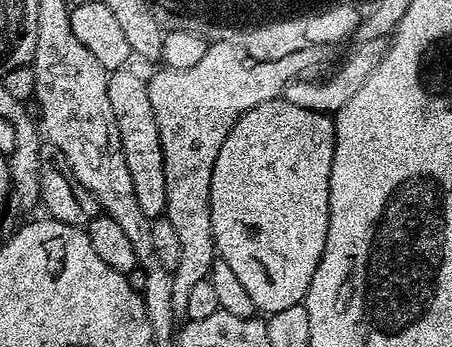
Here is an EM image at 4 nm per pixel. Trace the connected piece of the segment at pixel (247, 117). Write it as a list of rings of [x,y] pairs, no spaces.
[[[280,96],[273,100],[265,100],[265,104],[257,104],[257,108],[246,110],[237,120],[237,124],[233,124],[229,136],[225,136],[225,144],[221,144],[221,152],[217,152],[217,164],[213,164],[213,184],[211,185],[211,215],[213,216],[215,249],[218,257],[227,262],[229,268],[233,268],[245,292],[249,292],[256,311],[264,315],[270,316],[282,312],[284,308],[300,305],[306,299],[309,288],[313,284],[313,272],[317,272],[317,264],[321,264],[321,256],[325,252],[325,236],[329,232],[329,180],[333,168],[334,151],[334,117],[309,108],[300,108],[298,104],[289,104],[285,96]]]

